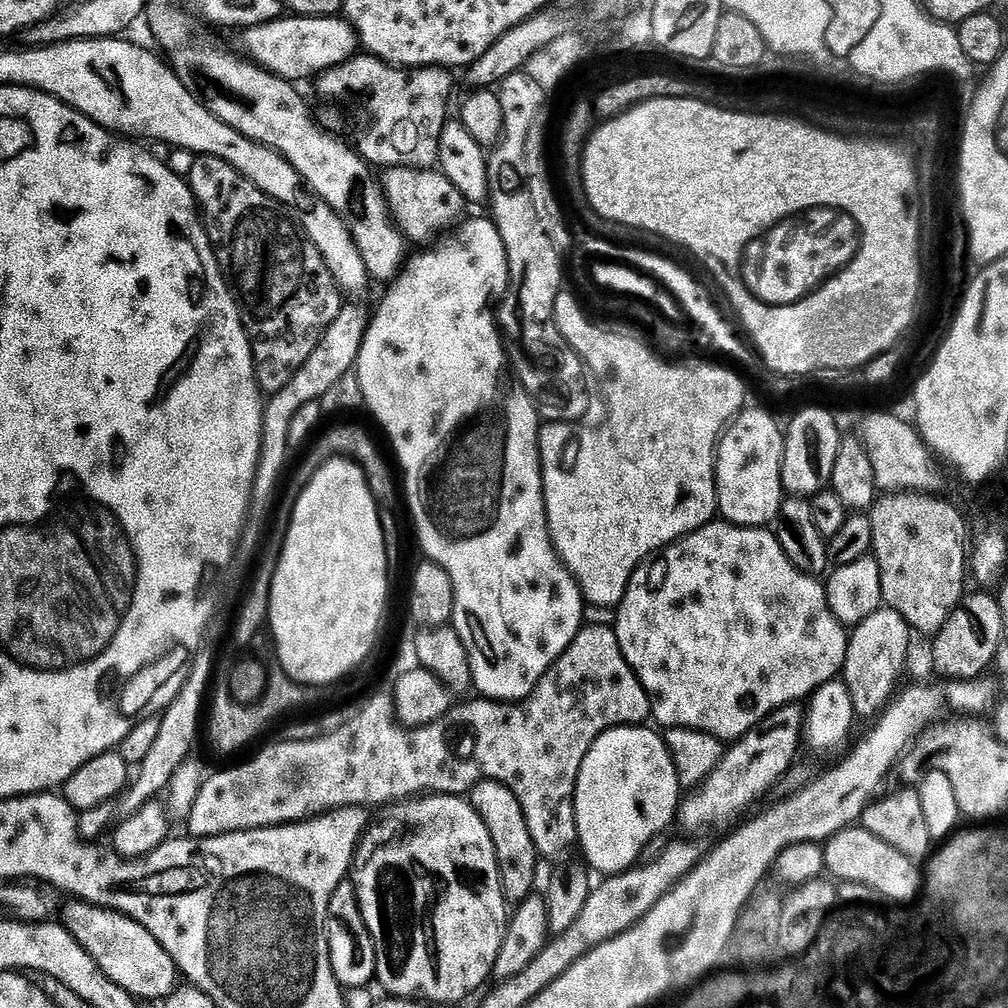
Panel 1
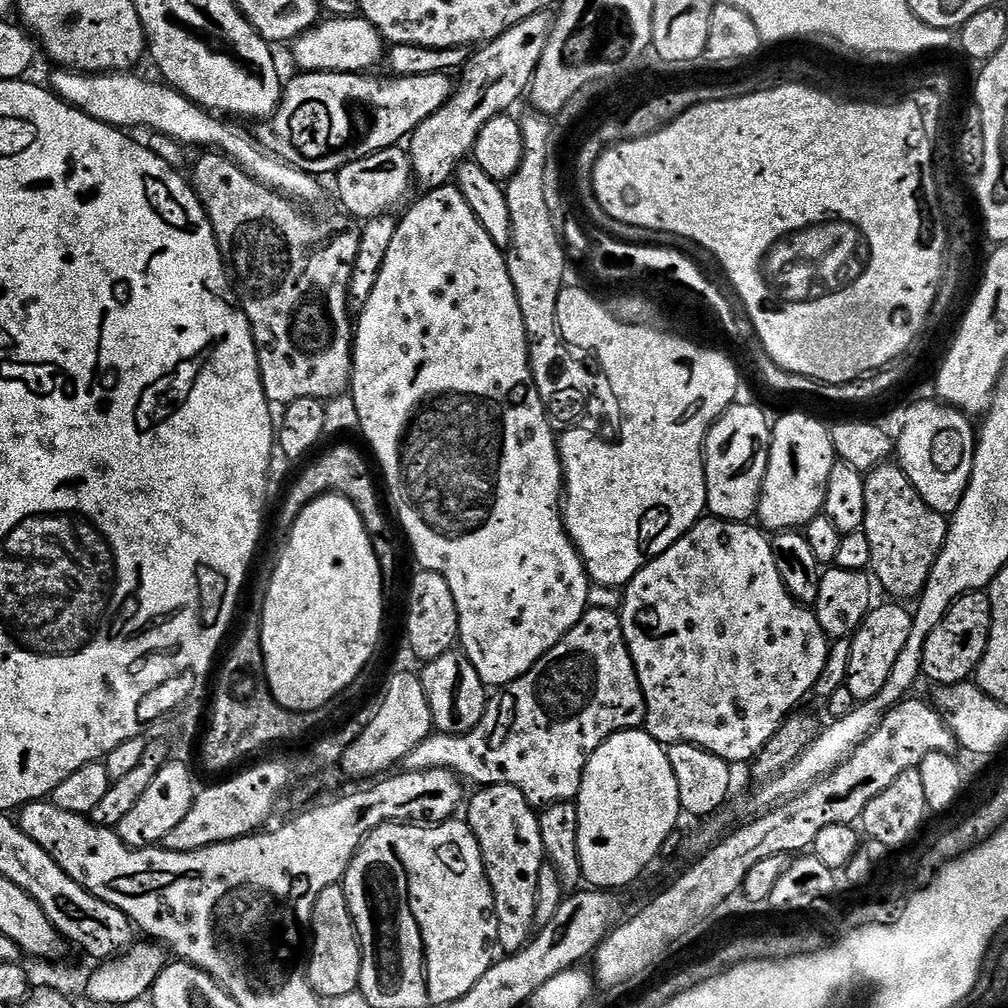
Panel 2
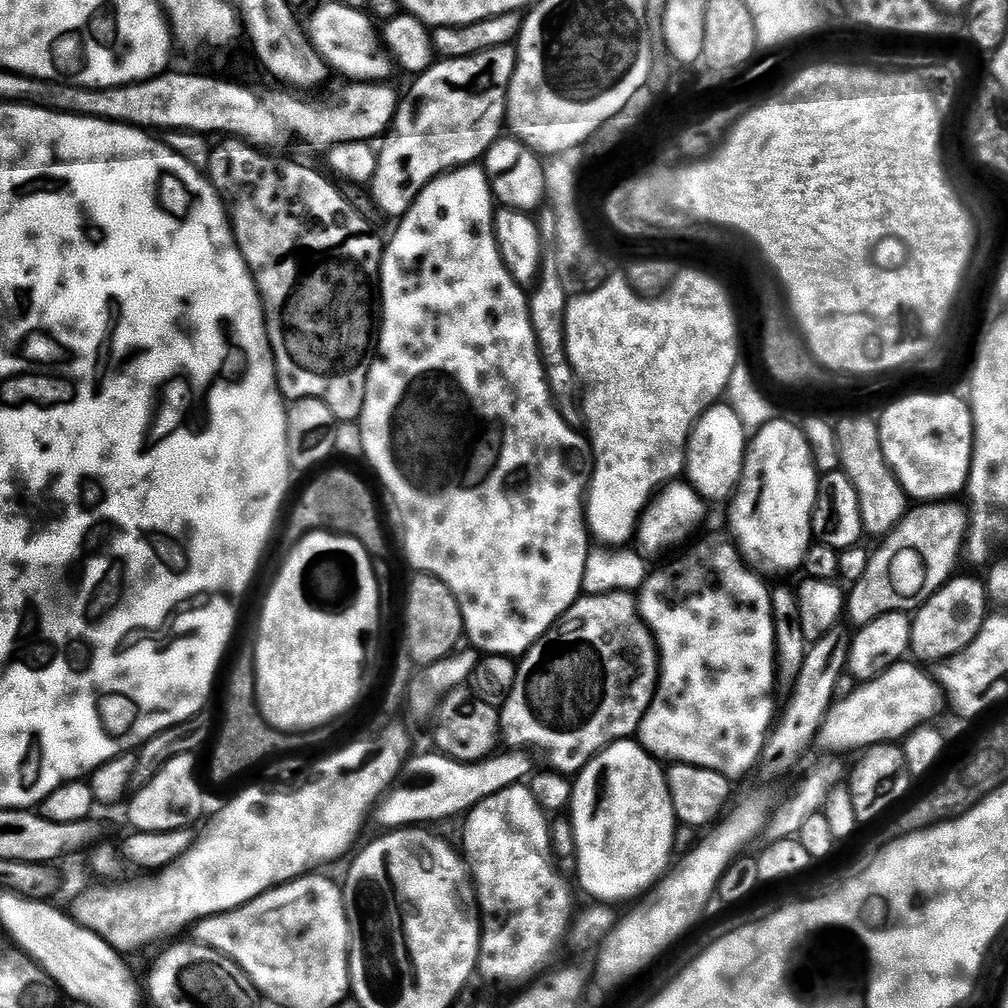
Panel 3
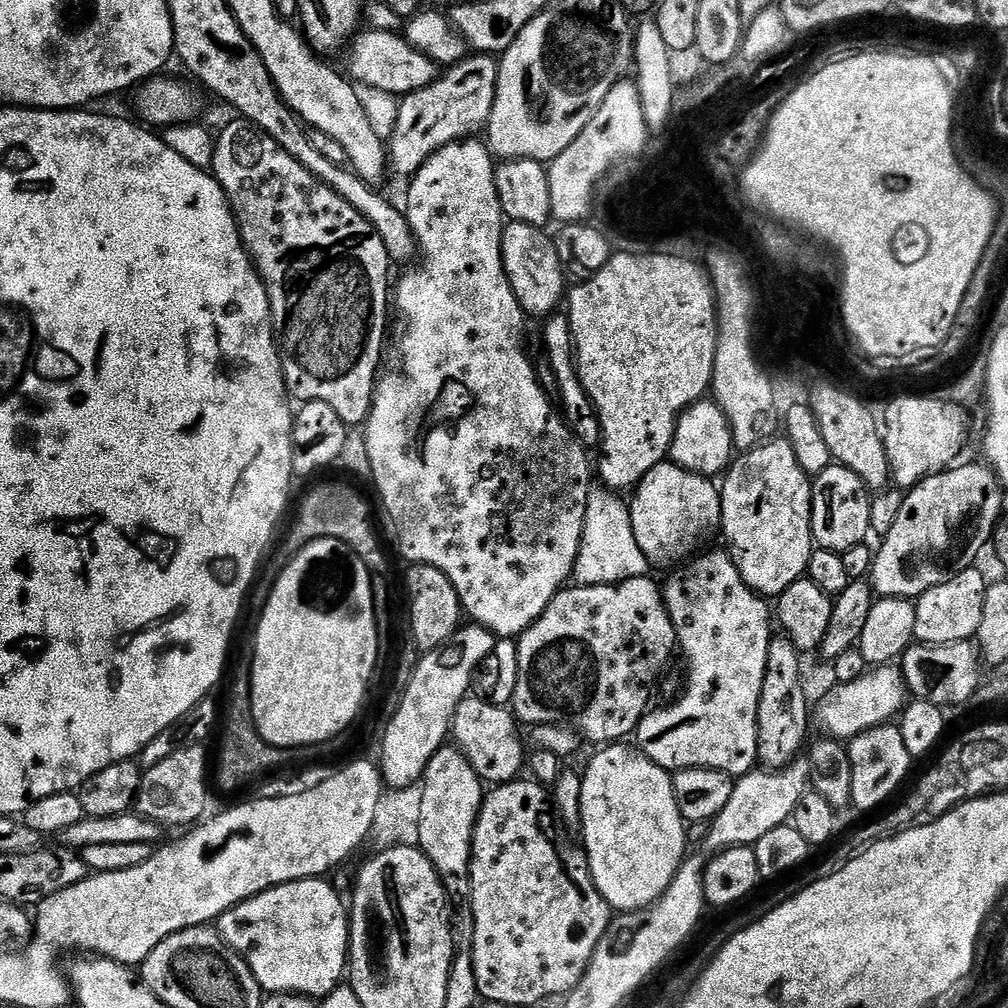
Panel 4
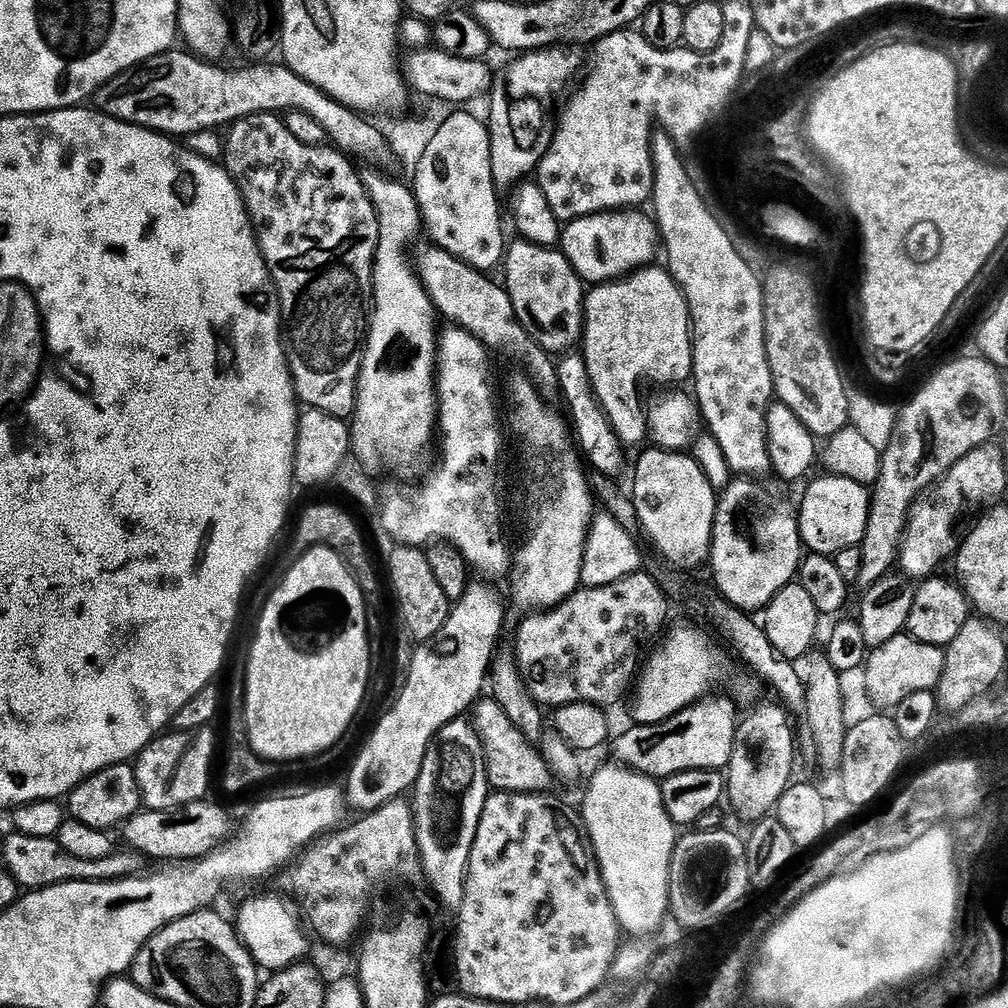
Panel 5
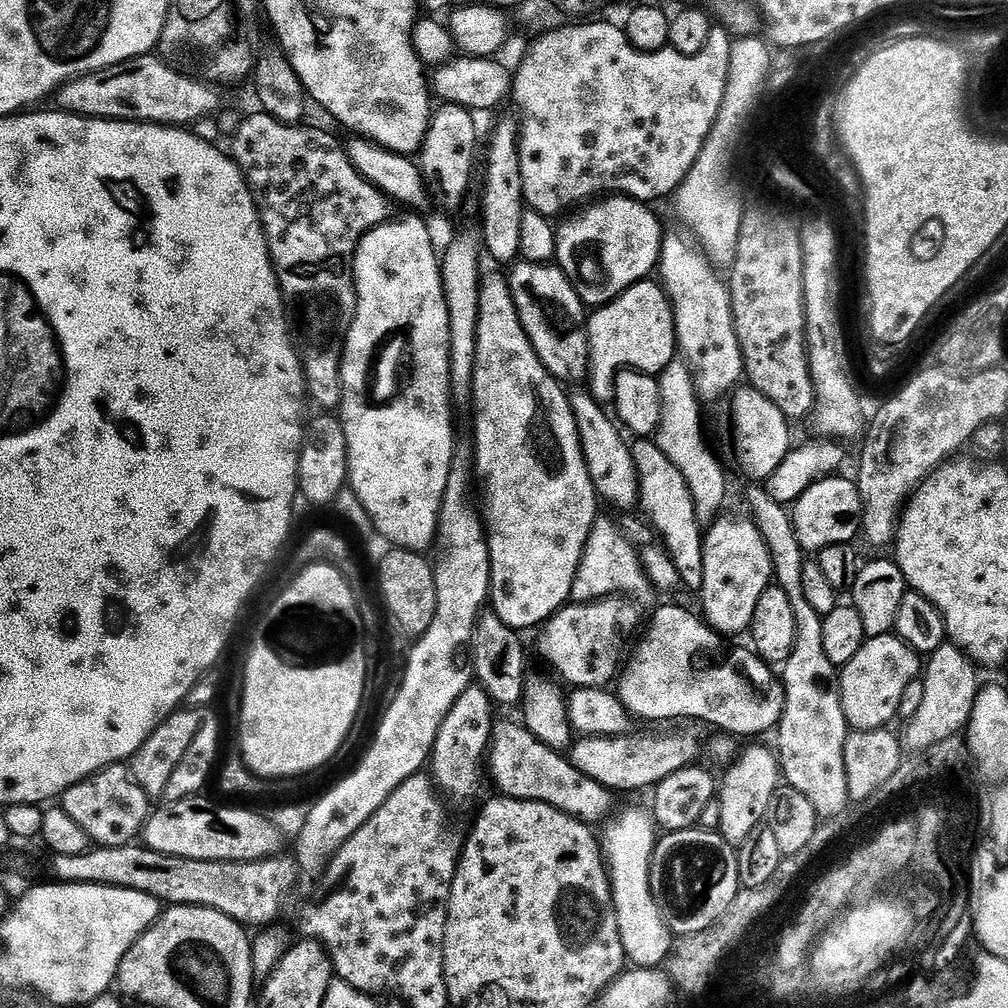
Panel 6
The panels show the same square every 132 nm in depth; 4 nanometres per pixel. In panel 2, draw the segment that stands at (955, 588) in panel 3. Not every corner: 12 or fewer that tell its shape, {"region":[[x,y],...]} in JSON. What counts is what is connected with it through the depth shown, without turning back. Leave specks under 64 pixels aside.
{"region":[[987,591],[968,592],[926,638],[922,672],[963,684],[988,649]]}

